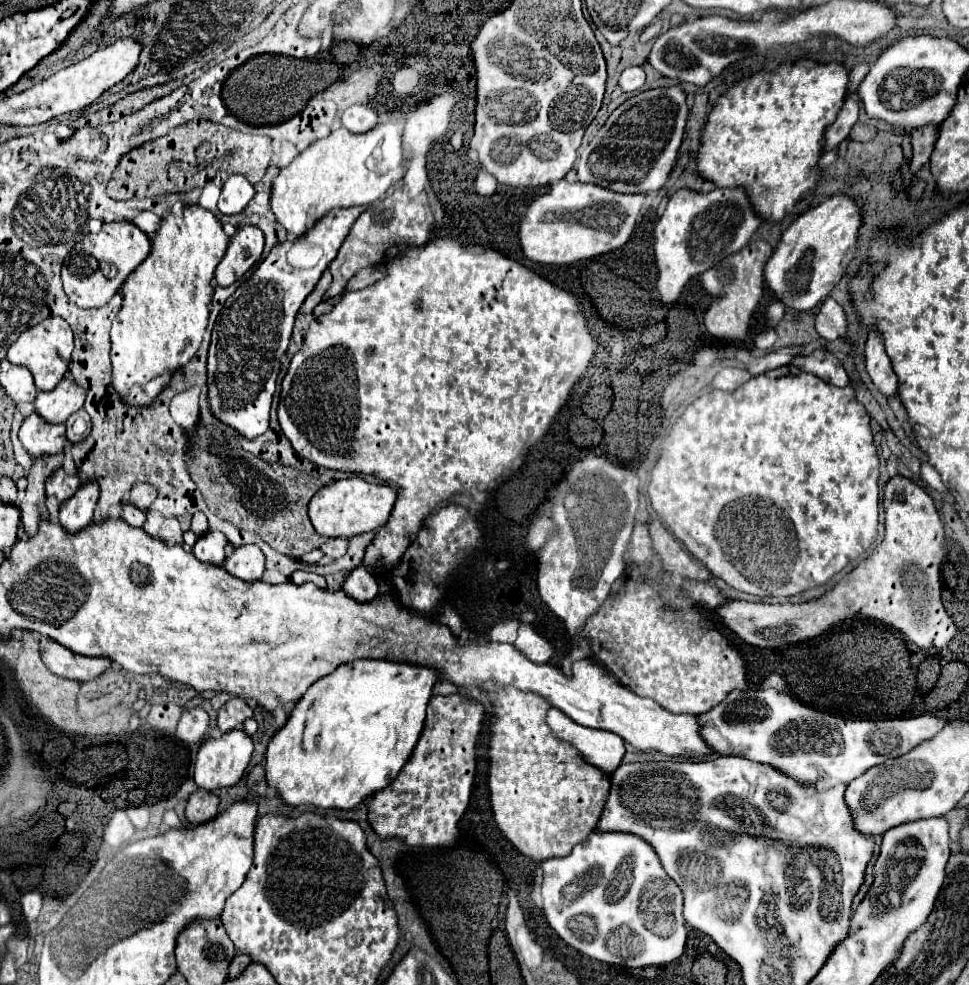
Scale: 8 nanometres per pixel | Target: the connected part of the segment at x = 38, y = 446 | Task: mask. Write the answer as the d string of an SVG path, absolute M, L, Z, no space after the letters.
M35 412L23 420L23 426L19 430L19 440L31 458L53 456L53 454L63 452L67 446L63 424L51 426L45 420L39 420Z

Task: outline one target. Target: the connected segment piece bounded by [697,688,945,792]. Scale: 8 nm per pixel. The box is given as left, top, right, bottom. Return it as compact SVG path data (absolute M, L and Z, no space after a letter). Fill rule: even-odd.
M777 688L733 690L715 708L699 714L697 722L699 722L701 738L717 754L741 756L741 758L747 758L759 764L769 764L775 770L783 772L785 776L801 784L815 786L819 792L833 788L837 784L849 784L853 778L861 776L865 770L877 764L883 764L891 758L903 756L907 750L915 748L923 740L929 740L945 726L945 720L933 714L921 714L921 716L911 716L911 718L885 718L885 720L845 718L839 714L821 712L817 708L811 708L803 704L801 700L797 700L795 696L791 696L789 692L781 692Z

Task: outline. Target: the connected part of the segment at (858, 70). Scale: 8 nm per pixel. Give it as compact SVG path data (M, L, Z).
M855 66L851 72L849 72L849 90L847 94L855 94L863 82L863 76L869 72L869 66Z

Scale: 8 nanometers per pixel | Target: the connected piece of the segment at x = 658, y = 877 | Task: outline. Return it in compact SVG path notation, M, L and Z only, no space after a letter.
M591 832L587 836L585 842L577 844L569 856L563 858L551 858L545 860L541 864L543 868L543 910L547 916L547 922L551 924L551 928L573 948L577 948L581 954L587 954L599 962L607 962L607 964L619 964L619 966L627 966L627 968L645 968L645 966L659 966L659 964L669 964L671 960L677 960L683 954L683 944L687 940L687 930L685 930L685 920L683 920L683 896L679 886L665 874L663 866L659 864L659 858L655 856L653 848L639 836L635 834L625 834L625 832Z

